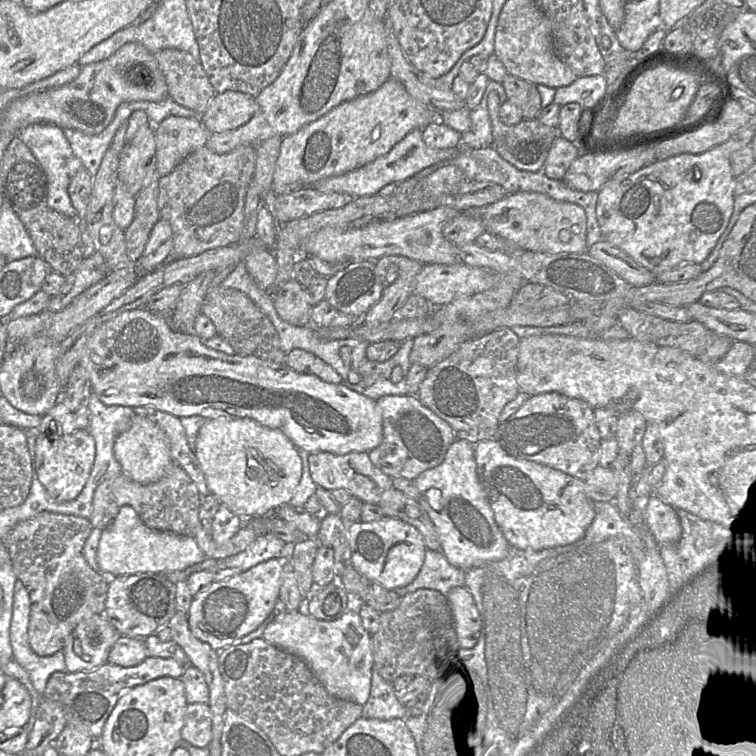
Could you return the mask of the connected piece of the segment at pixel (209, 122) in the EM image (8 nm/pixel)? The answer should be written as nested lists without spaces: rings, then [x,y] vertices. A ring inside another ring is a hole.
[[[238,91],[217,93],[199,118],[210,134],[235,130],[255,114],[255,97]]]

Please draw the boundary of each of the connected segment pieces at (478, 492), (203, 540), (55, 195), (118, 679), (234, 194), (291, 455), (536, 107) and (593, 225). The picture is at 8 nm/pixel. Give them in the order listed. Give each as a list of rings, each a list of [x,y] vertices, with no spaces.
[[[455,439],[443,462],[422,472],[415,483],[419,503],[433,522],[448,562],[463,571],[504,559],[510,546],[498,528],[487,495],[478,475],[474,445]]]
[[[173,463],[162,478],[152,483],[136,482],[124,473],[103,481],[94,491],[92,513],[88,519],[93,528],[103,530],[114,520],[122,506],[129,505],[146,526],[193,538],[205,557],[210,559],[224,559],[236,555],[259,537],[250,527],[243,525],[227,543],[216,544],[199,520],[201,498],[195,483],[185,470]]]
[[[34,123],[22,129],[17,129],[17,135],[30,149],[34,157],[41,164],[48,184],[48,206],[71,218],[76,219],[77,212],[71,203],[68,193],[70,177],[67,174],[66,161],[73,153],[71,146],[64,134],[64,129],[51,123]]]
[[[148,656],[133,667],[106,662],[89,672],[54,672],[48,679],[43,698],[63,706],[68,725],[83,726],[94,739],[99,740],[107,718],[125,691],[161,677],[180,678],[185,668],[174,659]]]
[[[203,145],[185,157],[167,176],[158,182],[157,206],[160,218],[169,222],[173,232],[170,259],[194,257],[205,251],[238,243],[243,224],[243,208],[256,160],[256,146],[239,145],[232,151],[218,155]]]
[[[218,417],[206,420],[197,435],[195,456],[209,492],[235,515],[244,519],[267,516],[288,504],[302,478],[302,459],[293,442],[281,430],[262,426],[250,418]]]
[[[509,73],[502,81],[507,100],[517,106],[523,120],[537,117],[541,108],[541,98],[536,85]]]
[[[486,147],[478,150],[463,150],[458,149],[456,155],[454,155],[449,160],[434,164],[428,168],[423,169],[417,173],[414,177],[418,180],[423,179],[437,169],[444,167],[446,165],[453,165],[461,169],[464,174],[470,179],[475,181],[489,181],[500,185],[508,193],[516,192],[538,192],[545,194],[554,200],[561,202],[573,203],[581,206],[586,214],[587,218],[587,234],[586,234],[586,244],[587,247],[591,247],[595,243],[602,240],[602,232],[597,220],[596,206],[598,201],[598,192],[581,192],[568,187],[562,180],[553,180],[545,175],[545,173],[540,170],[537,172],[531,172],[526,170],[520,170],[514,165],[510,164],[508,161],[503,159],[493,148]]]

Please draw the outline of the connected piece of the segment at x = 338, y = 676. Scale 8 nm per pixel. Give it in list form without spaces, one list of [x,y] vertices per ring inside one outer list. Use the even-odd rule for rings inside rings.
[[[357,607],[335,621],[318,620],[305,610],[286,612],[275,617],[262,638],[302,659],[331,696],[361,706],[367,702],[373,671],[371,635],[364,629]]]

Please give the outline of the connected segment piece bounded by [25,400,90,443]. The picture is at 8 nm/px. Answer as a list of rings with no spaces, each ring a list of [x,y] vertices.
[[[58,401],[46,414],[42,416],[41,423],[36,429],[26,432],[43,434],[54,443],[69,435],[74,430],[87,430],[90,424],[88,409],[71,411],[62,401]]]

